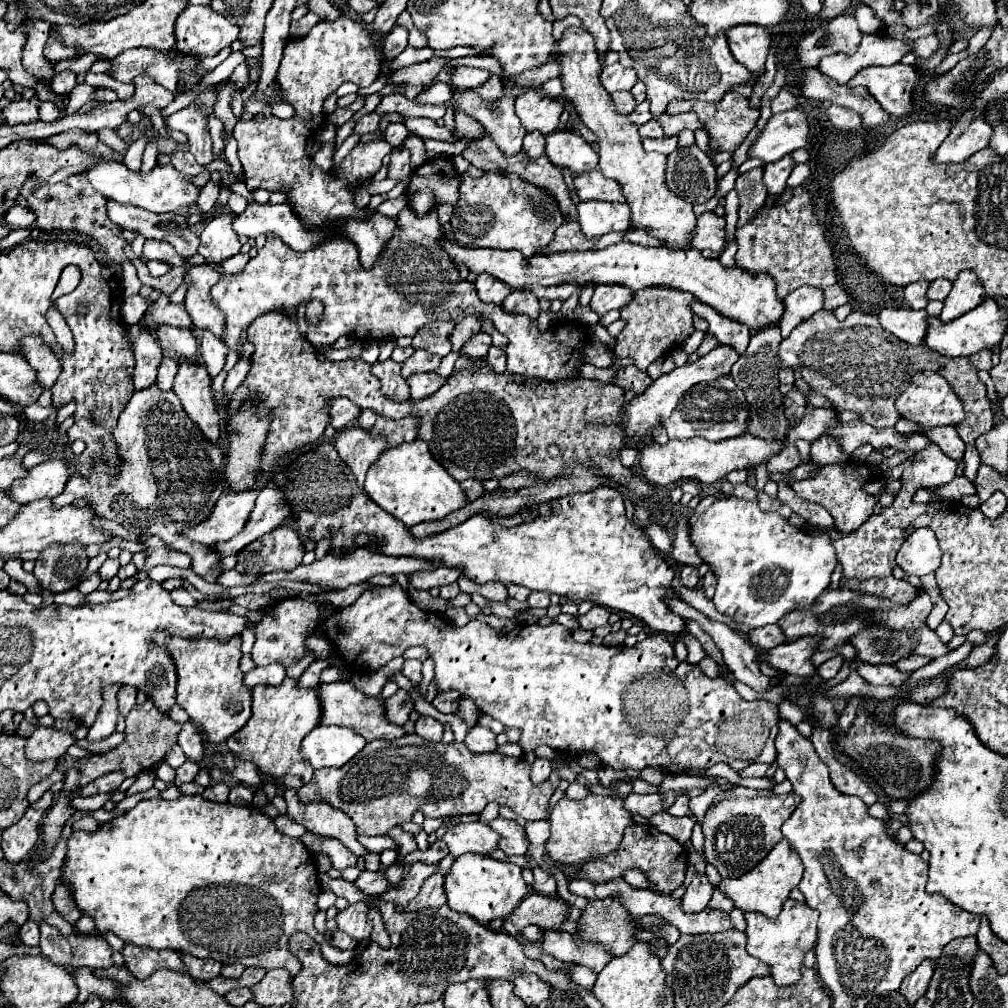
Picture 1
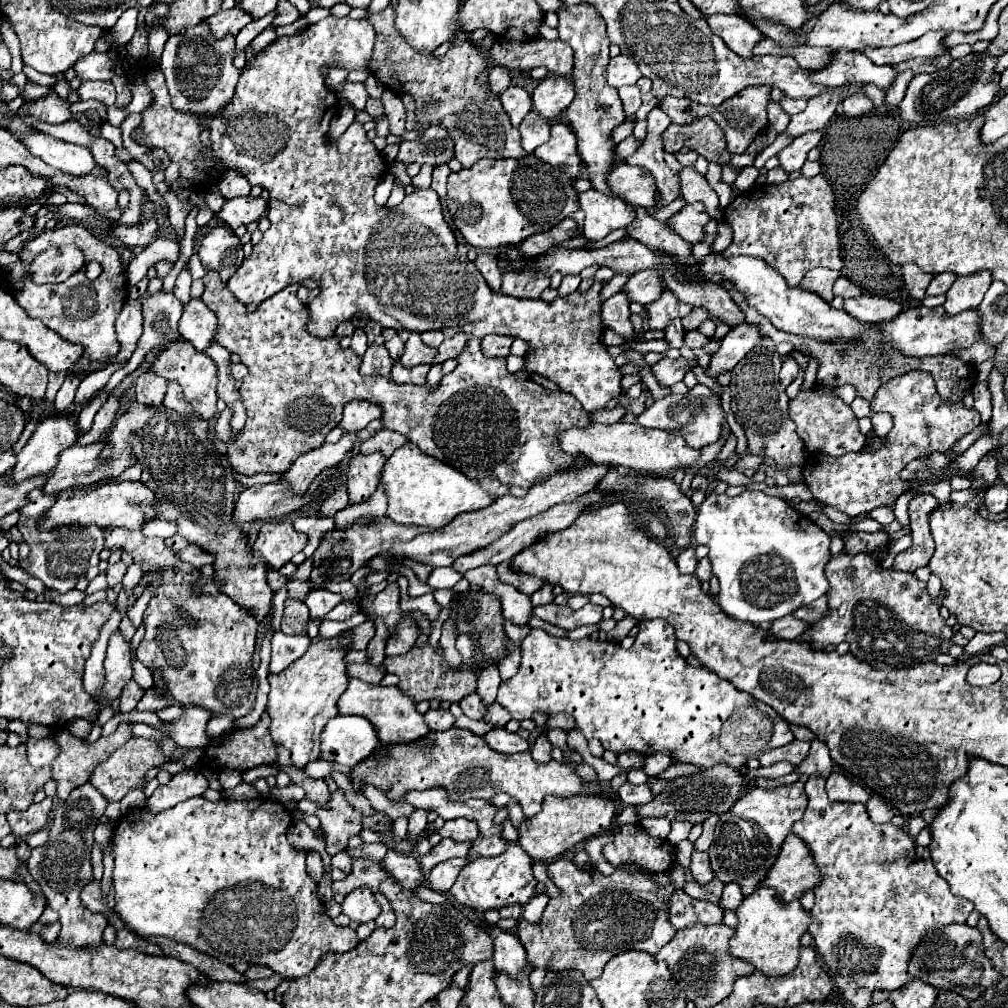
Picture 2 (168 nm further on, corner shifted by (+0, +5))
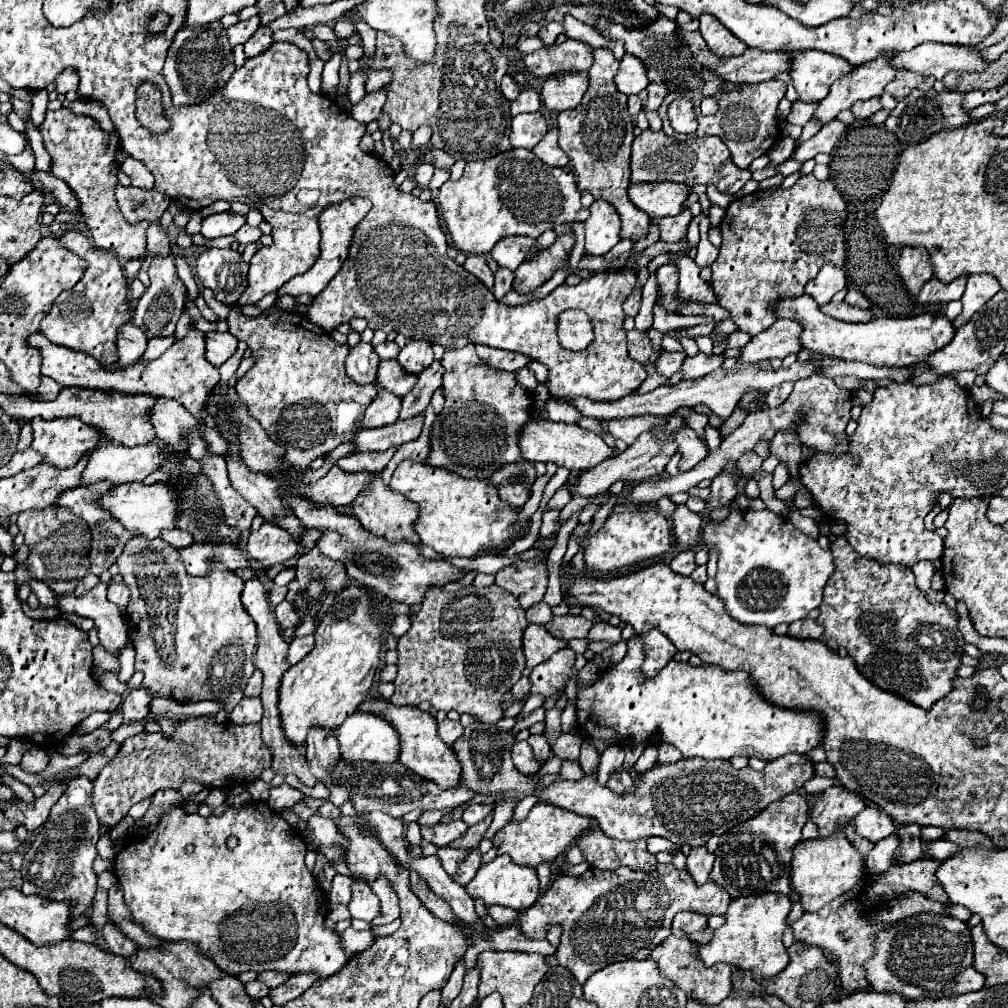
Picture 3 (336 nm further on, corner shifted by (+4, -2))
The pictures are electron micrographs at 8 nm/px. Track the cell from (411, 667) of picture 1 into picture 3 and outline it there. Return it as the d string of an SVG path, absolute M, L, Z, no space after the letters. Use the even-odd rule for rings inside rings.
M469 585L457 593L443 591L441 587L429 587L421 603L421 611L411 615L411 629L399 639L399 671L393 681L395 693L389 701L393 705L419 705L421 701L431 701L437 711L457 709L459 713L477 715L485 723L497 723L503 717L503 709L499 707L503 693L517 683L525 669L521 649L521 635L525 627L525 609L519 607L519 601L511 593L497 585L483 589Z

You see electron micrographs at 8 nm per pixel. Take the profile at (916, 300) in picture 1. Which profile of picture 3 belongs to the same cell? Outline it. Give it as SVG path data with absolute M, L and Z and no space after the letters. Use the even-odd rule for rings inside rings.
M905 247L899 257L899 273L901 273L901 279L903 279L905 287L909 289L909 293L913 297L917 297L921 287L929 279L933 279L927 251L923 247L915 247L915 249Z

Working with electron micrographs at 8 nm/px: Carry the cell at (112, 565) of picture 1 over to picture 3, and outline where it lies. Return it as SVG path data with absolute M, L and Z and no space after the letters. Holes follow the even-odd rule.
M111 583L107 599L119 607L125 607L129 603L129 587L125 583Z

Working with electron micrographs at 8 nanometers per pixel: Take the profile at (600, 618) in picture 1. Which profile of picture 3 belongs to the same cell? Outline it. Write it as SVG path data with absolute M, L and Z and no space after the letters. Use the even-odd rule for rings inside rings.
M563 615L563 617L553 617L551 623L545 625L545 629L555 635L557 639L573 639L573 637L587 637L589 629L593 627L591 621L587 621L581 615Z

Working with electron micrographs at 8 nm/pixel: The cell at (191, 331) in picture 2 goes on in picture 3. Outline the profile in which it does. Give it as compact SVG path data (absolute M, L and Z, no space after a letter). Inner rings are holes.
M207 333L207 361L215 367L221 367L237 349L237 339L231 333Z

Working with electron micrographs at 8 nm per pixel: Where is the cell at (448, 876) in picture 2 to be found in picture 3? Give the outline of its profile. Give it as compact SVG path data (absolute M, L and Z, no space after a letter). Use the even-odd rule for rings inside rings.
M443 847L437 851L437 857L443 865L443 869L447 871L447 875L455 875L455 871L459 869L459 863L467 857L465 851L459 851L459 849L451 849L451 847Z

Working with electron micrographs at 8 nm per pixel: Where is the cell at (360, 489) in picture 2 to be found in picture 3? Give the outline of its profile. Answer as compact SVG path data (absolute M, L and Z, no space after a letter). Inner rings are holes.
M375 475L375 479L371 479L371 487L367 487L367 491L363 491L363 495L359 495L355 503L351 503L351 511L365 529L369 529L379 537L385 537L389 541L405 539L409 543L419 543L419 537L413 531L413 521L417 519L417 513L419 513L417 503L411 503L403 495L397 495L389 487L385 487L381 475Z

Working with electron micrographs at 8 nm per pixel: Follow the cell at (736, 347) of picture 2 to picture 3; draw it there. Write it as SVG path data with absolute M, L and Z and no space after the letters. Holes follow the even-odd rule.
M777 319L771 327L753 335L751 341L739 349L739 363L757 363L763 359L783 359L791 353L801 351L799 325L789 319Z

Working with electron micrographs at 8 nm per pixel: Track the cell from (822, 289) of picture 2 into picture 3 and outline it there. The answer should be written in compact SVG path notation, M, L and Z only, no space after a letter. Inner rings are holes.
M831 263L823 265L815 279L811 279L805 287L805 293L811 295L819 305L825 305L831 301L831 297L845 287L845 271L841 267L835 267Z

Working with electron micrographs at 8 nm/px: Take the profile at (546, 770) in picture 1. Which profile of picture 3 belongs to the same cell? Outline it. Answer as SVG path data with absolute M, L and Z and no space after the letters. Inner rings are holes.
M531 735L531 737L527 739L527 743L531 745L531 749L533 749L533 753L535 753L535 759L545 761L545 759L551 755L551 747L549 747L549 743L547 743L547 739L545 739L543 735Z

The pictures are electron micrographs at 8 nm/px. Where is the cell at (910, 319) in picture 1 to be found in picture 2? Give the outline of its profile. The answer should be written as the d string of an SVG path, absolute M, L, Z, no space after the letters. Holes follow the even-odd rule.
M861 294L857 298L847 300L843 304L843 310L863 322L883 322L883 320L895 318L903 308L889 298Z

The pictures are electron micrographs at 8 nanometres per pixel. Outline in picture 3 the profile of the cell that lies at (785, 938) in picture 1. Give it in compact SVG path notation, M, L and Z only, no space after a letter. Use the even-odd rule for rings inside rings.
M759 893L733 899L725 913L725 925L715 931L711 943L699 949L699 957L707 967L715 963L729 963L743 971L753 971L755 979L765 979L781 973L789 963L787 947L783 945L783 931L789 927L789 911L791 901L789 895L783 893Z

